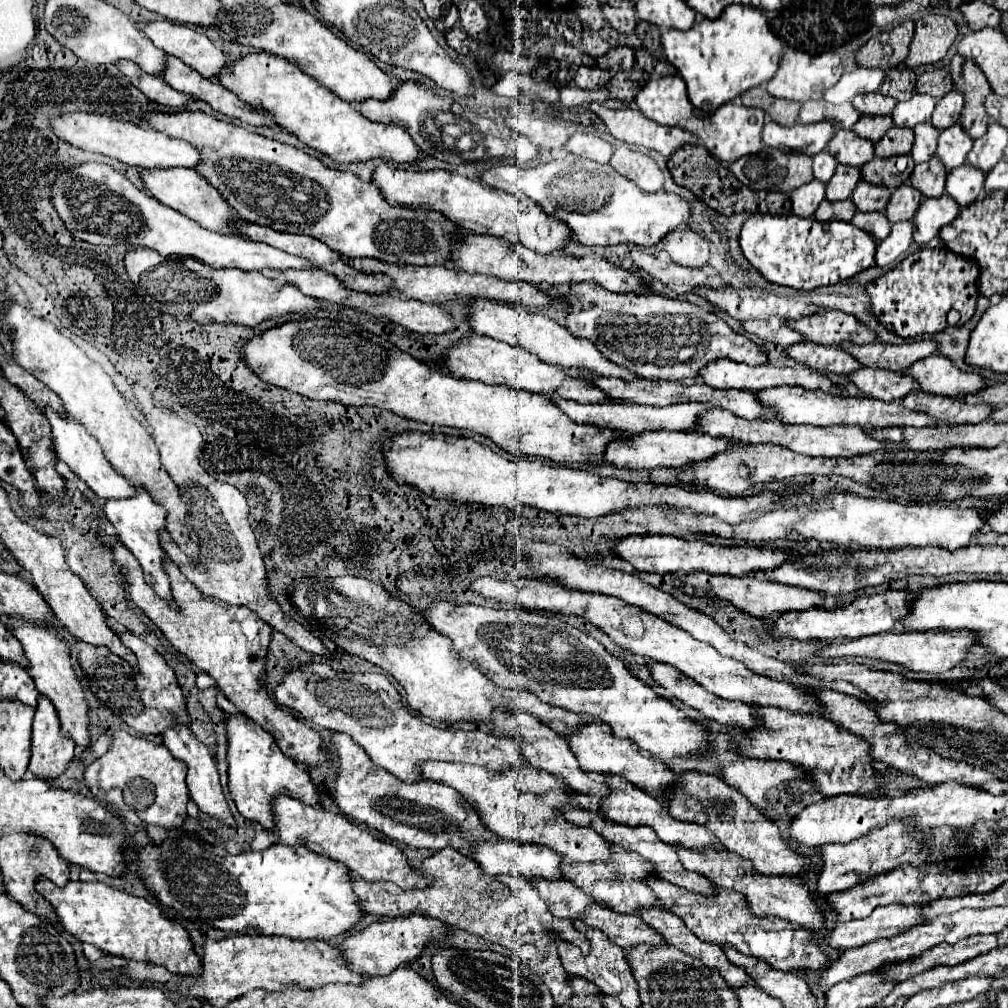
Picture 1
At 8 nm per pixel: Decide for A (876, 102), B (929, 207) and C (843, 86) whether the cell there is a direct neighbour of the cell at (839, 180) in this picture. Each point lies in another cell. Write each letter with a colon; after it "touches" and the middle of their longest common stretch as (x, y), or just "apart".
A: apart
B: apart
C: apart

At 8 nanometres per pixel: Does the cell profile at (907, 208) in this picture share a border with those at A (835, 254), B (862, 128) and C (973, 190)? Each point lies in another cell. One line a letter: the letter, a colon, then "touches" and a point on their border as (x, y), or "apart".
A: apart
B: apart
C: apart

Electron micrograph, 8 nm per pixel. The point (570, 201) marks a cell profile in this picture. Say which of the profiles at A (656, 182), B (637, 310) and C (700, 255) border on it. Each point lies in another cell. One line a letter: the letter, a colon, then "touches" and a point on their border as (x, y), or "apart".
A: touches (633, 181)
B: apart
C: touches (669, 231)

